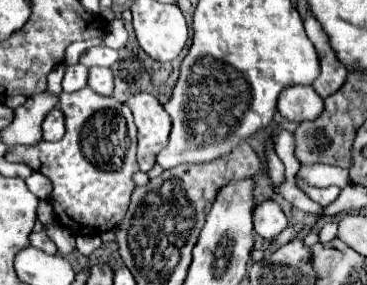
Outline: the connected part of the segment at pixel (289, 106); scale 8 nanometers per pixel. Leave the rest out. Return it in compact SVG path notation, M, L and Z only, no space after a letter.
M292 85L282 91L278 99L278 111L294 123L304 123L304 121L314 121L318 115L322 115L324 101L322 97L314 91L314 87L304 87L304 85Z

